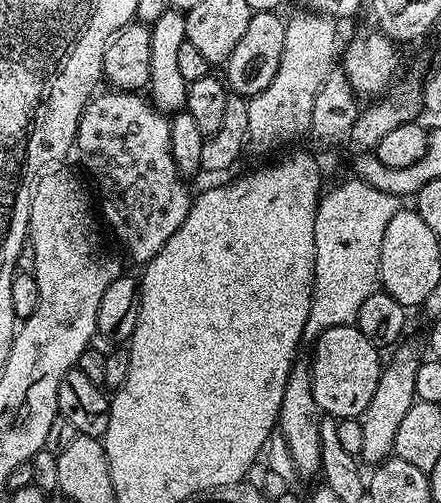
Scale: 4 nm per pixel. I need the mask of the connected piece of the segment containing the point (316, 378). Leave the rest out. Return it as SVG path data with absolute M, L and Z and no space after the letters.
M342 325L329 327L319 334L313 342L313 348L315 350L309 356L311 386L313 399L319 404L320 410L336 419L362 418L373 399L373 391L377 391L381 372L380 346L365 339L365 335L361 335L354 325Z

